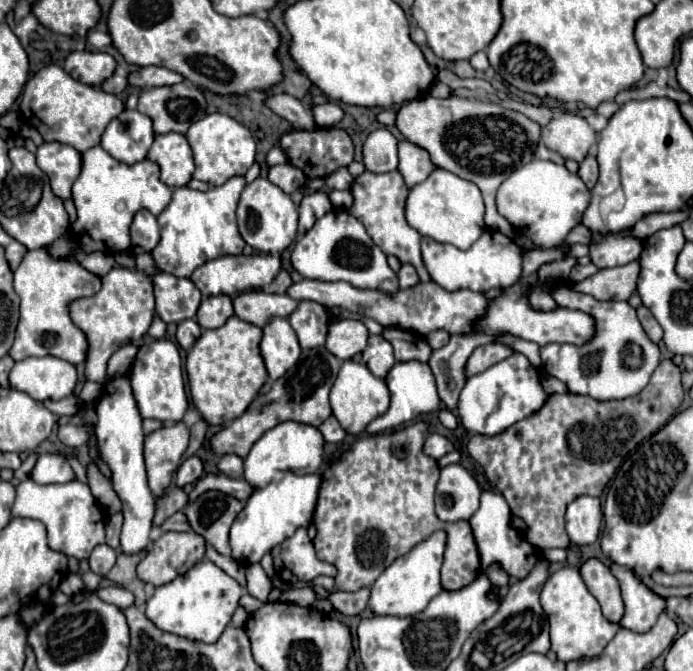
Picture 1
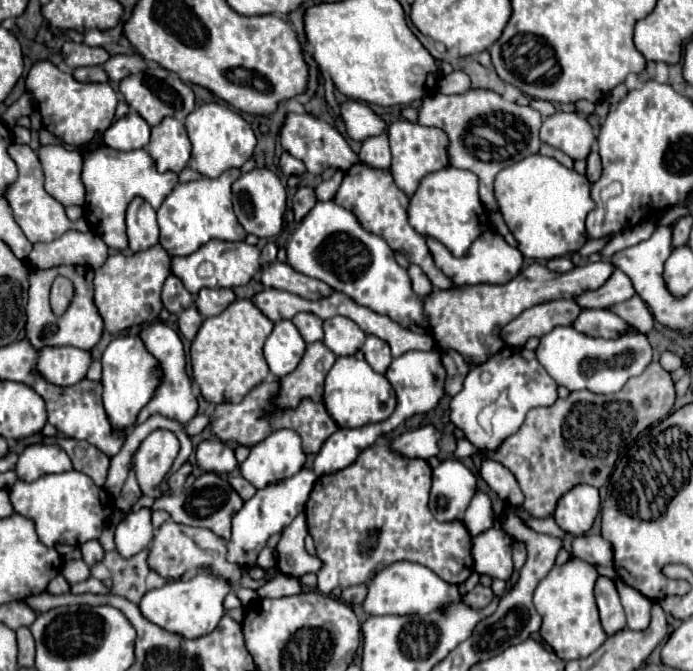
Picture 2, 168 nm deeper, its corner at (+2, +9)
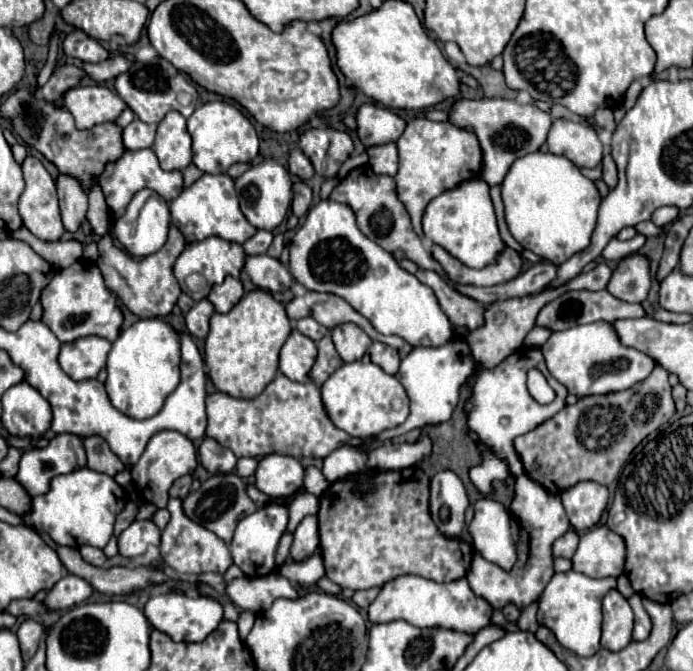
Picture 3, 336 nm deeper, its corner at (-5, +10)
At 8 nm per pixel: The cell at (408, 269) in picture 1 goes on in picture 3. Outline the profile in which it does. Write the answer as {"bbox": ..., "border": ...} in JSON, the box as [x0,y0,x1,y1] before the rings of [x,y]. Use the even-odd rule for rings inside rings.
{"bbox":[415,269,485,329],"border":[[[419,269],[415,275],[421,283],[425,283],[427,287],[433,289],[441,309],[447,313],[447,317],[451,319],[455,329],[475,329],[475,327],[483,325],[483,309],[485,309],[483,305],[477,305],[469,297],[457,293],[453,287],[449,287],[449,283],[445,283],[441,279],[441,275],[437,275],[433,271]]]}

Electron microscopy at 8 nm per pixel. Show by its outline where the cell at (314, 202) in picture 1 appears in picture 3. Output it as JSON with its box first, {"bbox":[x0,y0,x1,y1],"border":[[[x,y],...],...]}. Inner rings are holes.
{"bbox":[291,181,311,217],"border":[[[299,181],[293,185],[293,205],[291,205],[291,211],[293,215],[301,217],[303,213],[307,213],[307,209],[311,207],[311,189]]]}

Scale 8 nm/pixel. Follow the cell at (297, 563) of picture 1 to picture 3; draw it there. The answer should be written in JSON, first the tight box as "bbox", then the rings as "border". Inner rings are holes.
{"bbox":[291,515,319,561],"border":[[[307,515],[297,531],[293,533],[293,545],[291,545],[291,559],[293,561],[305,561],[309,559],[319,547],[319,537],[317,537],[317,517]]]}

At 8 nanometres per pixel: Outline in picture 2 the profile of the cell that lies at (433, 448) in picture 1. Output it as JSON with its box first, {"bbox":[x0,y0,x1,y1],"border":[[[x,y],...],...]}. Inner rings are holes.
{"bbox":[390,426,440,460],"border":[[[422,426],[390,440],[390,446],[394,446],[398,454],[406,454],[406,458],[428,460],[438,454],[438,440],[440,432],[434,426]]]}

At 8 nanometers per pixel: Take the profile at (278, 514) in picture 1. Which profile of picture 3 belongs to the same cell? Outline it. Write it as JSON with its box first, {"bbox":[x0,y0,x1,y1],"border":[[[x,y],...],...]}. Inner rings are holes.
{"bbox":[229,503,289,577],"border":[[[269,503],[239,521],[229,549],[235,565],[247,577],[261,577],[275,569],[275,549],[281,535],[285,533],[287,521],[289,521],[289,505],[279,505],[279,503]]]}

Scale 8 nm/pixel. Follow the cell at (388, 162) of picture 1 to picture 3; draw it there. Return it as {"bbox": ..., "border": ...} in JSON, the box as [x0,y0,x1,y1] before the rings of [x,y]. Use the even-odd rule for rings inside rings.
{"bbox":[367,143,397,175],"border":[[[395,143],[373,145],[367,149],[369,165],[375,173],[381,175],[395,175],[397,173],[397,147]]]}

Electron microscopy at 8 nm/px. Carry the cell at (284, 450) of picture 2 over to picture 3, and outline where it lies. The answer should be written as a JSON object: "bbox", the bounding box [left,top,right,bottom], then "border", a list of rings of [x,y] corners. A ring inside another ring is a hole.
{"bbox":[255,453,305,499],"border":[[[269,453],[263,459],[259,459],[255,477],[257,477],[255,483],[257,489],[277,499],[277,497],[293,495],[303,485],[305,467],[293,455]]]}

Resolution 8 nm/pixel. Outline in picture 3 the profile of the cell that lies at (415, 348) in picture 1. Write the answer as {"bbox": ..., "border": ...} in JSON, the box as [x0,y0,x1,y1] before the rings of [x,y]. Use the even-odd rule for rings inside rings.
{"bbox":[285,291,413,357],"border":[[[307,291],[301,297],[293,297],[289,303],[285,303],[285,311],[287,317],[291,321],[299,321],[303,317],[313,317],[317,319],[321,325],[325,325],[327,329],[333,329],[337,325],[343,325],[347,321],[357,323],[373,341],[381,341],[385,345],[391,345],[393,349],[397,349],[399,357],[407,357],[409,351],[413,349],[413,345],[409,345],[405,339],[391,335],[385,337],[381,335],[369,319],[365,319],[361,313],[357,313],[345,299],[341,299],[339,295],[333,293],[317,293],[317,291]]]}

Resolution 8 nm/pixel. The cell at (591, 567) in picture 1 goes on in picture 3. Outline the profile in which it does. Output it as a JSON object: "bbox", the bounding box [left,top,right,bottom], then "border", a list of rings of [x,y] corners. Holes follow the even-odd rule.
{"bbox":[601,589,633,649],"border":[[[611,589],[603,599],[603,637],[601,645],[605,649],[623,649],[631,641],[633,631],[633,611],[627,599]]]}

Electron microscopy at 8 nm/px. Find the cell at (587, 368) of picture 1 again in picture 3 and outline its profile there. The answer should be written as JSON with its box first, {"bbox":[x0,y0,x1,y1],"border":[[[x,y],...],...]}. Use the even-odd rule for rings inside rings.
{"bbox":[541,321,655,395],"border":[[[597,321],[593,325],[577,325],[573,329],[565,329],[561,333],[551,333],[547,343],[541,347],[549,373],[561,381],[569,393],[583,395],[605,395],[613,391],[623,391],[643,381],[655,367],[655,361],[637,351],[627,349],[615,337],[613,327],[607,321]],[[603,365],[603,367],[595,367]]]}

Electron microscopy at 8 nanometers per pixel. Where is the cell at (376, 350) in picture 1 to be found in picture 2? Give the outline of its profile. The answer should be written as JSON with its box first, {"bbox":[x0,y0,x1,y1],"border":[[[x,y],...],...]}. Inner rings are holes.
{"bbox":[362,336,392,374],"border":[[[366,336],[366,342],[362,346],[362,352],[364,352],[364,358],[366,362],[380,374],[384,374],[392,362],[392,356],[390,356],[390,348],[386,342],[382,342],[380,338],[376,336]]]}

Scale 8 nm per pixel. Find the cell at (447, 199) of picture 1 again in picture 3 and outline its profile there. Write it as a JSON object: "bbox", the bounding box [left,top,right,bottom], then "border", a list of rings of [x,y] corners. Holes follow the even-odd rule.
{"bbox":[423,177,505,269],"border":[[[471,177],[455,189],[447,189],[429,201],[423,213],[423,235],[447,249],[461,263],[481,269],[495,261],[505,243],[499,237],[495,211],[489,199],[489,185],[481,177]]]}

